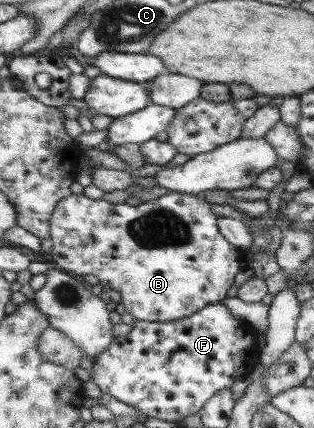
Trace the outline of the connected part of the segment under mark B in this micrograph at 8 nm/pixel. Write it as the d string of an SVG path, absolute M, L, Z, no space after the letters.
M71 194L57 204L50 222L53 263L78 278L95 275L102 285L109 285L121 293L125 311L137 320L178 320L191 317L208 305L222 302L233 287L235 275L246 267L243 249L229 243L220 232L219 217L211 211L211 204L193 194L164 194L137 206Z

